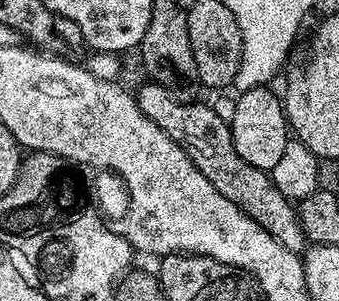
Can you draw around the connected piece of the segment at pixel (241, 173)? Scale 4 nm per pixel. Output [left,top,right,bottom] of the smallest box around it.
[136,81,308,252]

